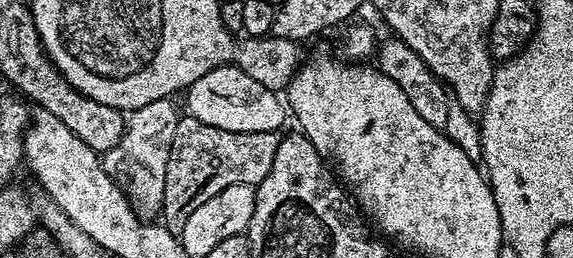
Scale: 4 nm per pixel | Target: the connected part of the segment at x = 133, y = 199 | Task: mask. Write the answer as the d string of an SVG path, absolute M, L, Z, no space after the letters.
M167 98L133 109L126 120L126 132L120 142L104 156L106 173L124 185L130 207L143 222L153 221L162 211L164 174L168 166L168 154L172 150L172 138L176 138L176 126L180 119L180 108L178 112L174 102Z

